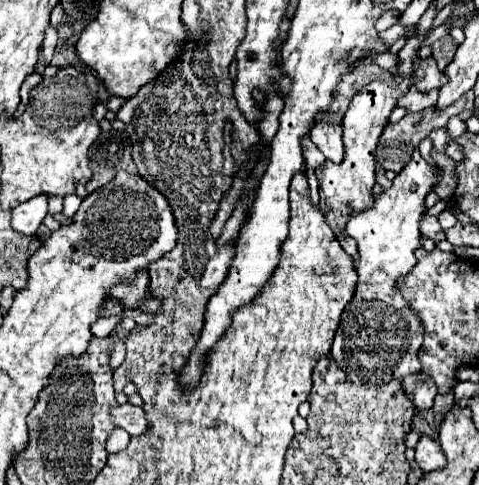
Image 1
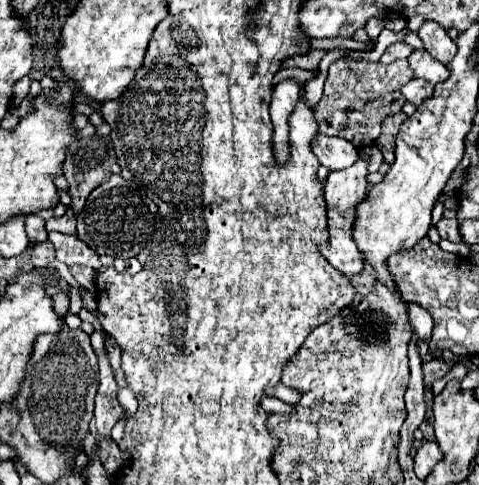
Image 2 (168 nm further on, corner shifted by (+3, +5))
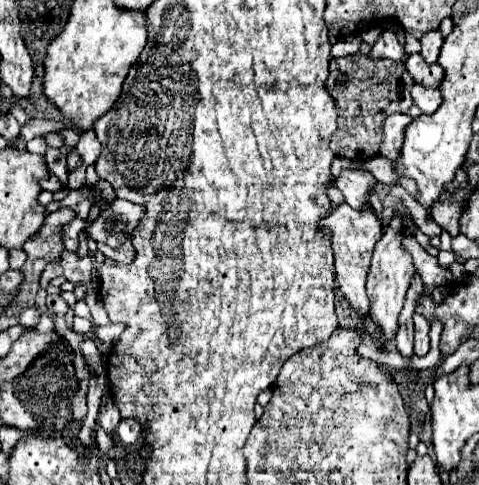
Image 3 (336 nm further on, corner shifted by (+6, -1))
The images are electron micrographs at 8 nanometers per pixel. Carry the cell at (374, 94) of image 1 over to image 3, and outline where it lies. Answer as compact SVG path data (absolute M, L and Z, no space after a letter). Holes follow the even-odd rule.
M342 203L338 207L332 207L330 215L324 217L320 221L320 225L328 227L332 231L332 239L330 241L332 241L332 249L334 249L334 269L336 269L338 289L342 291L342 295L346 297L350 307L356 309L356 313L362 317L364 333L368 337L372 337L372 341L378 347L384 347L384 337L380 335L380 327L376 327L376 323L368 315L370 301L368 301L368 295L366 295L366 275L368 275L370 259L372 259L372 249L374 249L376 241L384 233L380 219L374 215L370 205L366 205L362 211L356 211L348 203Z

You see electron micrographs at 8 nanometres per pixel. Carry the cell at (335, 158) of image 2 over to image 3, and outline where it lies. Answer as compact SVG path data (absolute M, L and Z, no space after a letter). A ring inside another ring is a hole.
M346 169L334 181L334 185L344 193L344 199L350 207L362 209L370 197L370 189L376 185L376 179L370 171L362 169Z

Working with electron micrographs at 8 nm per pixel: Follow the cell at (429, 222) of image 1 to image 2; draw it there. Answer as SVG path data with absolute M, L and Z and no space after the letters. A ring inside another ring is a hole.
M441 219L435 227L437 227L437 231L439 231L439 235L443 237L443 239L449 239L449 241L461 241L461 235L459 235L459 227L457 227L457 219Z

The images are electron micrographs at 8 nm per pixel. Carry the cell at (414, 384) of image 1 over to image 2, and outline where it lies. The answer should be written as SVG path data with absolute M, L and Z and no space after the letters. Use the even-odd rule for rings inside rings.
M423 361L423 383L425 387L431 387L433 381L445 377L451 371L451 365L447 365L445 361Z

